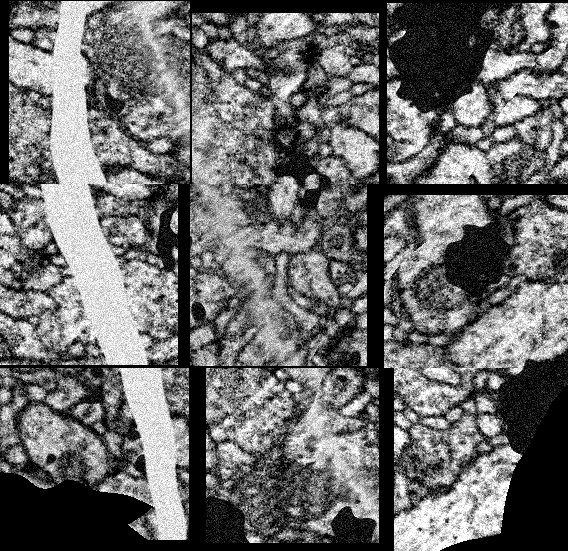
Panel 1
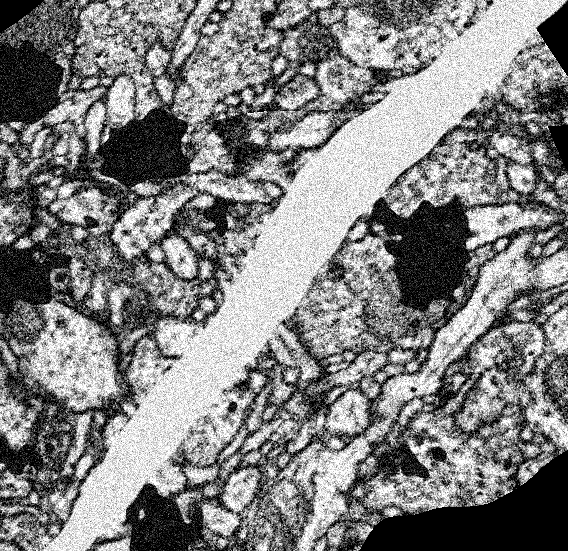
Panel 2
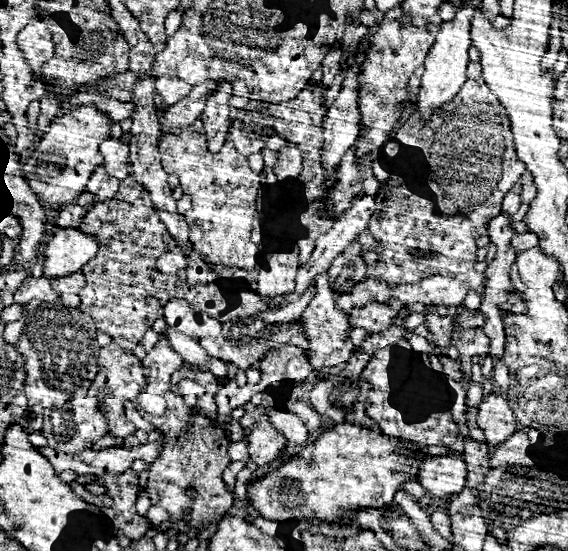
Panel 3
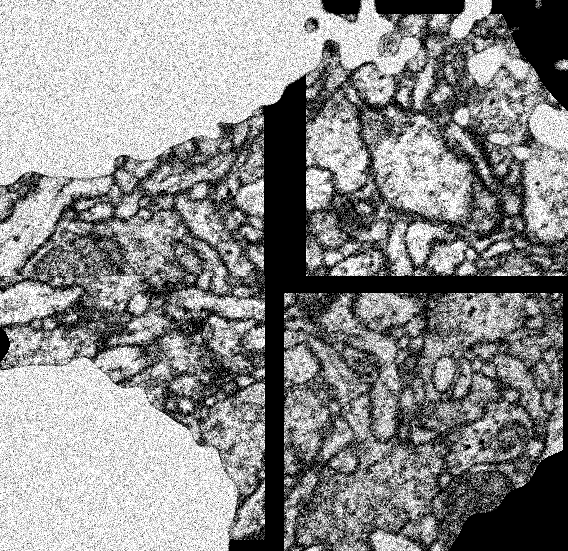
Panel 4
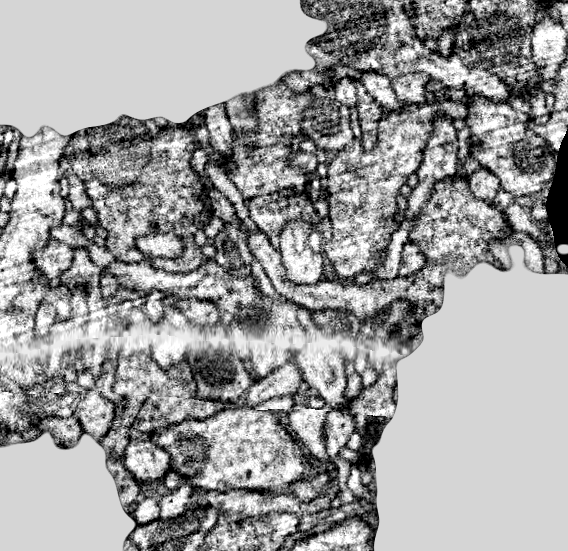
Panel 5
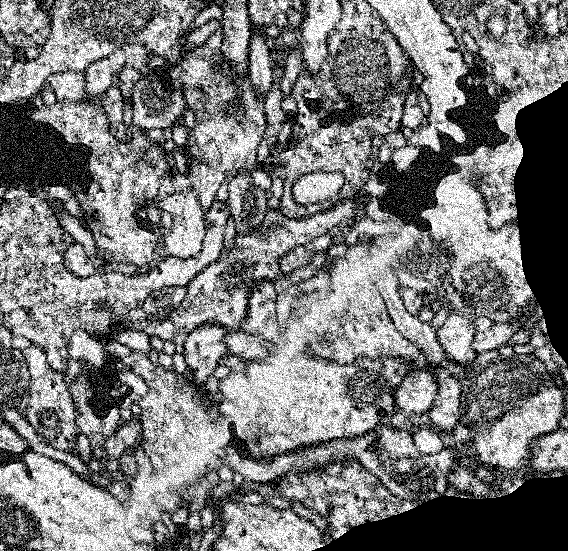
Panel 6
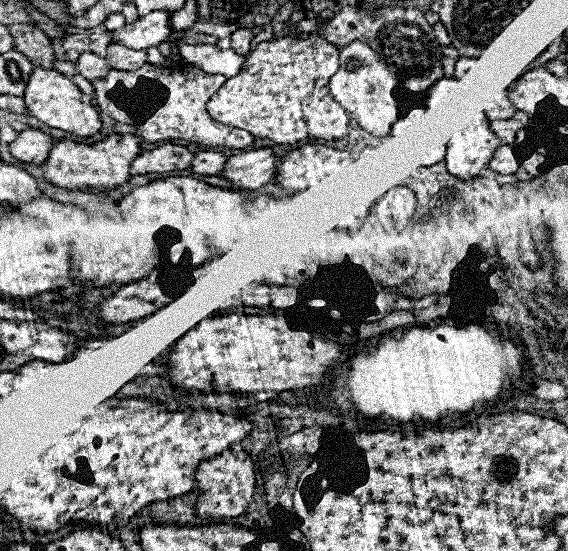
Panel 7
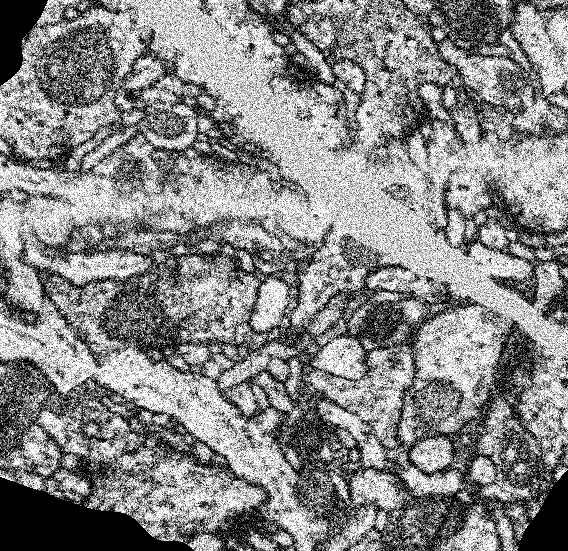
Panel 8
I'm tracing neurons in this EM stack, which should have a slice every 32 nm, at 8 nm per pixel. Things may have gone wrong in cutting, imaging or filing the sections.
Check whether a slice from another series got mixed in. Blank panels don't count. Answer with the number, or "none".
7

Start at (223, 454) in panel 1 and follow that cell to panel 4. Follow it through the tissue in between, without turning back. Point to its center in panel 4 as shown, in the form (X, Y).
(426, 530)

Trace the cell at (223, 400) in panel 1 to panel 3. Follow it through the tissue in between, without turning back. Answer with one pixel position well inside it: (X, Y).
(124, 294)

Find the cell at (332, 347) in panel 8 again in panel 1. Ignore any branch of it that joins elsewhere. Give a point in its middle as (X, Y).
(362, 154)

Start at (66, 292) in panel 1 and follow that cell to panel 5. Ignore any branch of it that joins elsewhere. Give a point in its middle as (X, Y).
(363, 186)

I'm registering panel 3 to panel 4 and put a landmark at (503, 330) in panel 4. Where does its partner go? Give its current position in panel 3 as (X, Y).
(155, 476)

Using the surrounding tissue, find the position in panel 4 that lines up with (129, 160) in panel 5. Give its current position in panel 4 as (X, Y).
(99, 275)

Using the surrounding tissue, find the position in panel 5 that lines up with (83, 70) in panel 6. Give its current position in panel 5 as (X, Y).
(388, 76)

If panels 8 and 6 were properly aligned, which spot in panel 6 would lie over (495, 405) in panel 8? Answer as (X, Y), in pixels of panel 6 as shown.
(362, 443)

